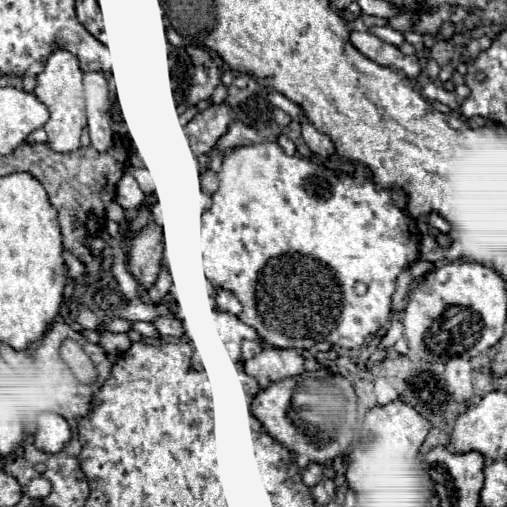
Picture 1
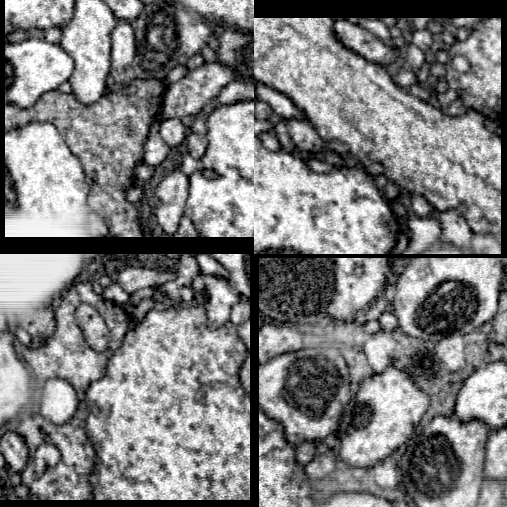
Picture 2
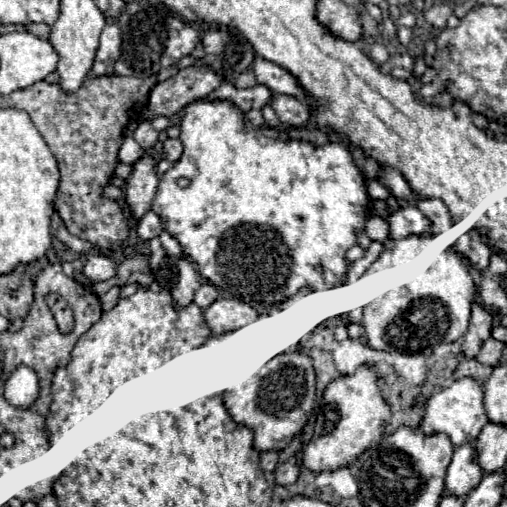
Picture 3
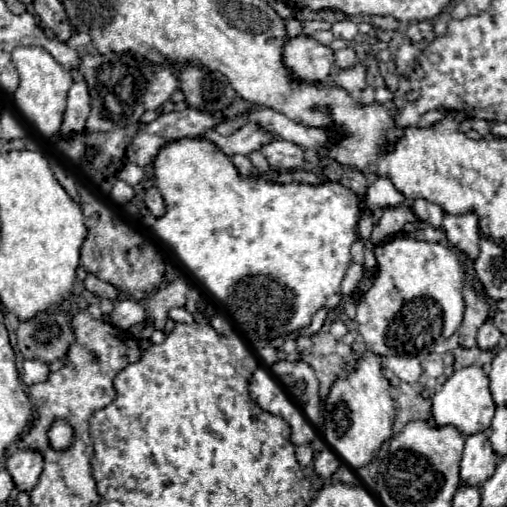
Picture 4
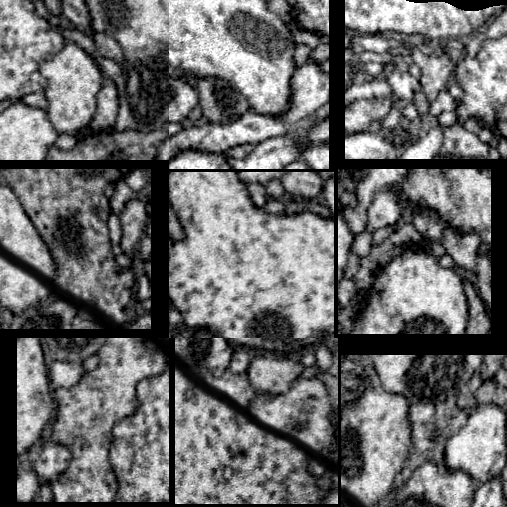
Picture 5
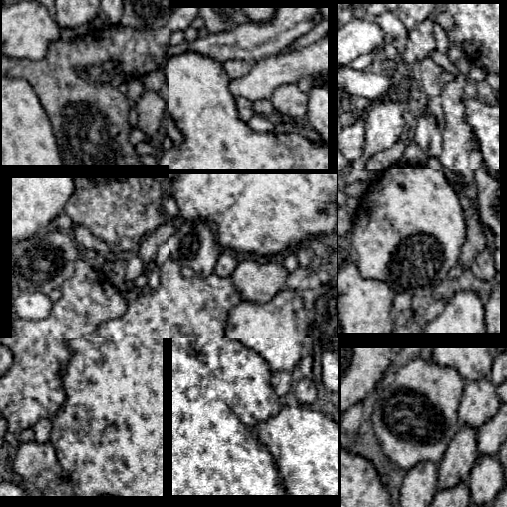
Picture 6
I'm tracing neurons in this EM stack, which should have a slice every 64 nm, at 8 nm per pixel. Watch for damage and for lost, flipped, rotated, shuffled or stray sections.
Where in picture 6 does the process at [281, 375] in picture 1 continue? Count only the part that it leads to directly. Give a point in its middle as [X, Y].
[259, 281]

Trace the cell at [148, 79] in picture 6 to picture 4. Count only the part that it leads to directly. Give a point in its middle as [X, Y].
[131, 174]

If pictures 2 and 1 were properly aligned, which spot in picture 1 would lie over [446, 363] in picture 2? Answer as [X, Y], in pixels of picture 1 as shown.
[450, 387]

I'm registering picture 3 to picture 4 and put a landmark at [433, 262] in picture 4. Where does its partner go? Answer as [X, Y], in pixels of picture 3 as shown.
[443, 264]

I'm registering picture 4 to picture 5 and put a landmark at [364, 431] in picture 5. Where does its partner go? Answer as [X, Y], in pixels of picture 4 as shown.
[353, 384]

